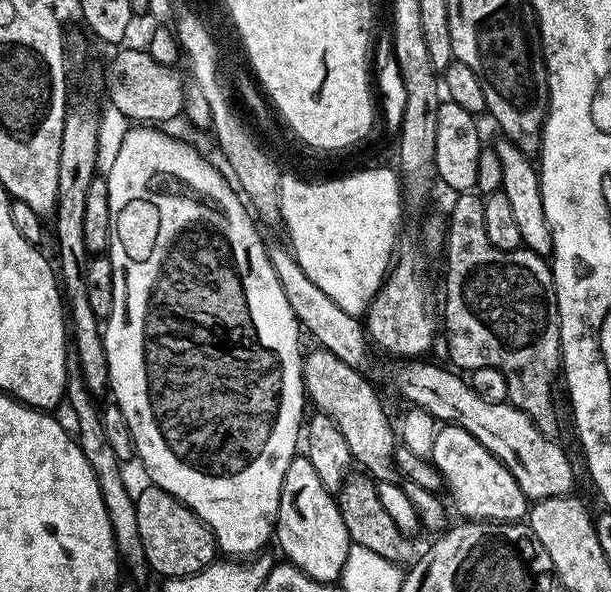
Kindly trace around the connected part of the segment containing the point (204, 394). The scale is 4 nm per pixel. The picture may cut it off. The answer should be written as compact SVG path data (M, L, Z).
M137 124L129 129L133 130L122 136L113 154L109 174L104 175L107 192L111 196L111 240L107 256L115 276L111 316L103 326L112 401L123 412L123 416L127 416L133 449L139 462L141 458L142 468L149 473L148 481L194 510L211 528L217 540L217 549L222 555L253 556L264 551L261 549L274 537L283 476L291 460L299 454L297 437L300 434L302 437L307 407L302 378L301 324L295 312L291 312L291 304L287 304L287 296L283 292L283 284L279 284L279 276L275 276L275 268L271 268L269 246L257 231L258 223L247 209L242 195L231 185L230 179L224 173L221 175L195 147L188 146L188 141L172 138L164 129L149 124Z

